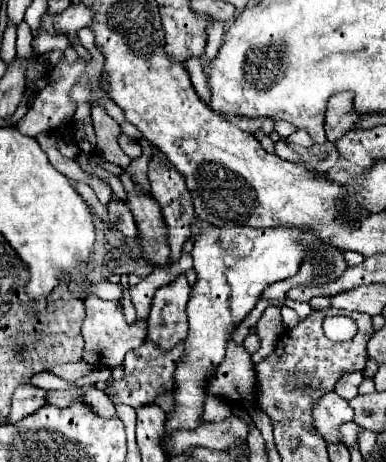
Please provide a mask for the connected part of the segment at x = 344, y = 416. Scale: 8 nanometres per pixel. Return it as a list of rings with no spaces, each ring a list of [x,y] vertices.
[[[329,392],[315,404],[313,418],[315,418],[315,428],[323,434],[325,442],[339,444],[341,442],[339,428],[341,424],[353,420],[353,412],[345,398],[337,396],[335,392]]]

